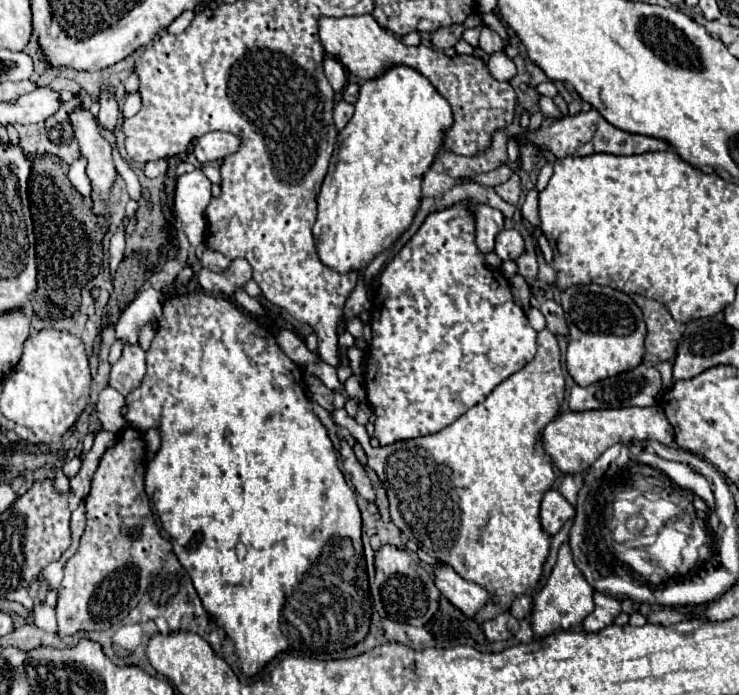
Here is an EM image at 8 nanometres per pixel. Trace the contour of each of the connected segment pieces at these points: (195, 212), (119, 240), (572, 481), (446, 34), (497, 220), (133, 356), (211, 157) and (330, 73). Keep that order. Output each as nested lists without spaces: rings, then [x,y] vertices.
[[[201,169],[185,173],[177,179],[175,215],[185,227],[191,249],[195,251],[207,237],[205,207],[211,201],[211,181]]]
[[[123,225],[115,231],[113,239],[111,239],[111,247],[109,247],[109,267],[111,267],[111,275],[115,273],[115,269],[119,267],[119,263],[123,261],[125,251],[125,229]]]
[[[577,473],[575,475],[567,475],[567,477],[563,479],[559,491],[561,491],[561,495],[563,495],[571,505],[575,505],[575,503],[577,503],[577,493],[579,493],[579,489],[581,489],[582,485],[582,474]]]
[[[451,25],[451,27],[441,27],[433,33],[431,37],[431,43],[439,49],[451,49],[459,39],[461,39],[461,33],[463,33],[463,25]]]
[[[489,205],[471,207],[471,215],[475,219],[479,251],[487,253],[495,245],[495,235],[503,229],[503,215],[501,215],[501,211],[497,211]]]
[[[127,343],[123,347],[121,359],[113,365],[109,385],[117,389],[121,395],[129,395],[145,377],[145,351],[141,345]]]
[[[213,131],[213,133],[203,135],[195,143],[193,153],[199,163],[211,163],[211,161],[225,159],[225,157],[237,153],[239,149],[241,149],[241,137],[229,135],[223,131]]]
[[[325,59],[325,61],[323,61],[323,71],[325,71],[325,77],[327,77],[329,85],[333,87],[333,91],[335,91],[335,93],[341,93],[343,87],[347,85],[345,67],[343,67],[337,59]]]

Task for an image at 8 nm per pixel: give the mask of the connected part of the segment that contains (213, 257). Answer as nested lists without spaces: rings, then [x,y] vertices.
[[[203,251],[201,255],[201,265],[215,271],[215,273],[223,273],[229,267],[229,259],[225,255],[221,255],[219,251]]]

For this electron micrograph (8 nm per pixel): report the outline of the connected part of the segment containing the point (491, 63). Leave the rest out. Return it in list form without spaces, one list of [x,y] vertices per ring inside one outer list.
[[[497,51],[489,57],[487,61],[487,67],[491,71],[491,75],[497,79],[497,81],[509,81],[517,75],[517,67],[515,63],[503,53],[503,51]]]

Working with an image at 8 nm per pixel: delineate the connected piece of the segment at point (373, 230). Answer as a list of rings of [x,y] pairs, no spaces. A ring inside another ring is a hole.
[[[393,65],[381,77],[361,85],[355,113],[349,125],[339,131],[335,161],[325,175],[319,193],[319,213],[313,225],[317,253],[327,267],[339,273],[363,269],[377,253],[391,247],[391,243],[407,231],[421,205],[423,175],[435,163],[449,127],[453,127],[453,111],[447,99],[439,95],[429,79],[407,65]]]

